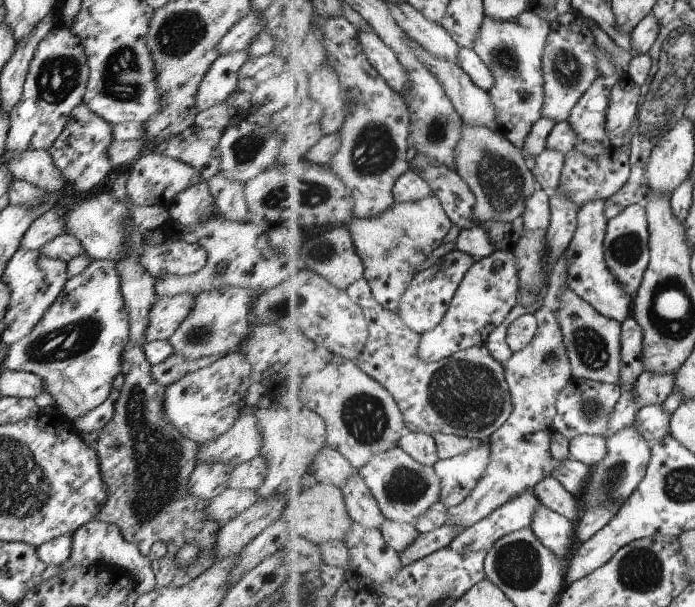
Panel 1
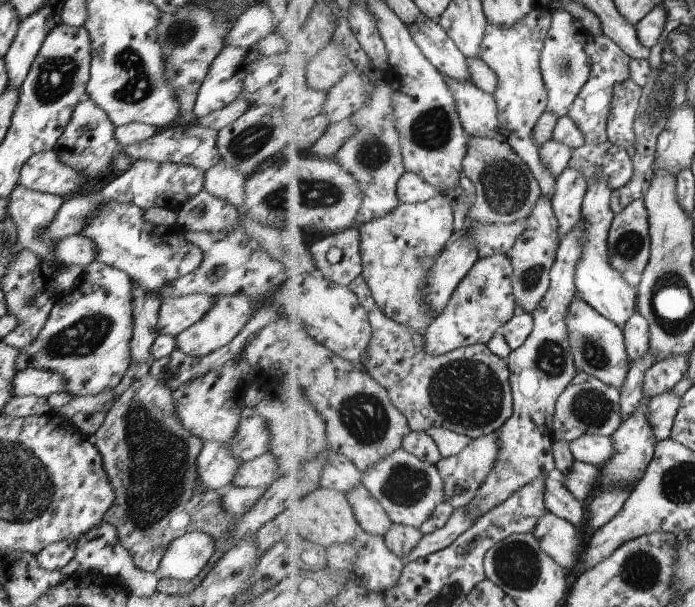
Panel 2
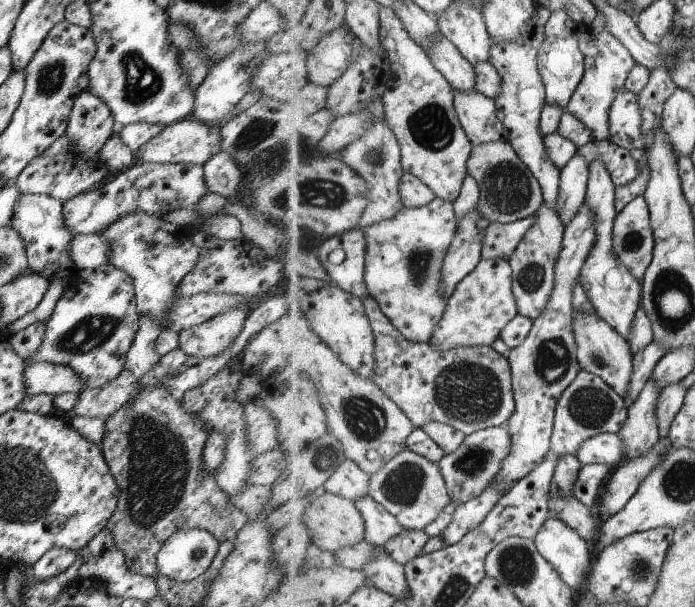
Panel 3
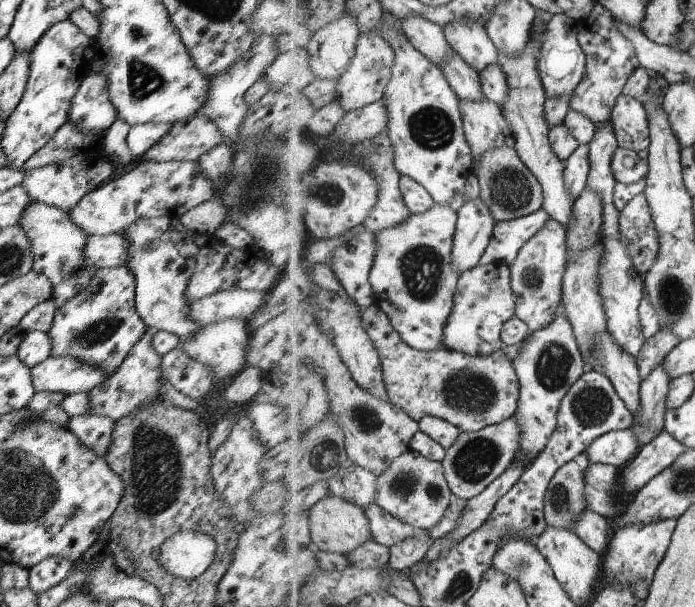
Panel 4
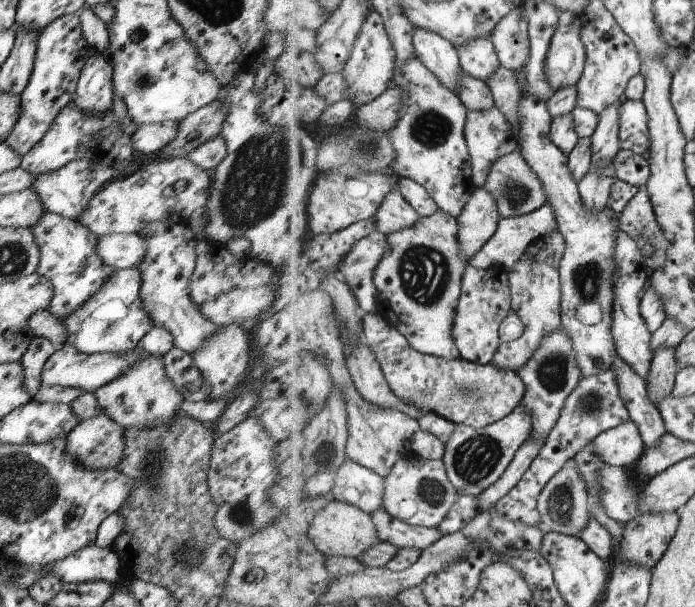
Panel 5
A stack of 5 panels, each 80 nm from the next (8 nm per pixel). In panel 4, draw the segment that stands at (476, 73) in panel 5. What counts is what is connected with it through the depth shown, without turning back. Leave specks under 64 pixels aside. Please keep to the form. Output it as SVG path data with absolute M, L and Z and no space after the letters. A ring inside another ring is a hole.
M455 21L444 27L450 46L478 72L498 64L499 50L486 26L474 21Z

